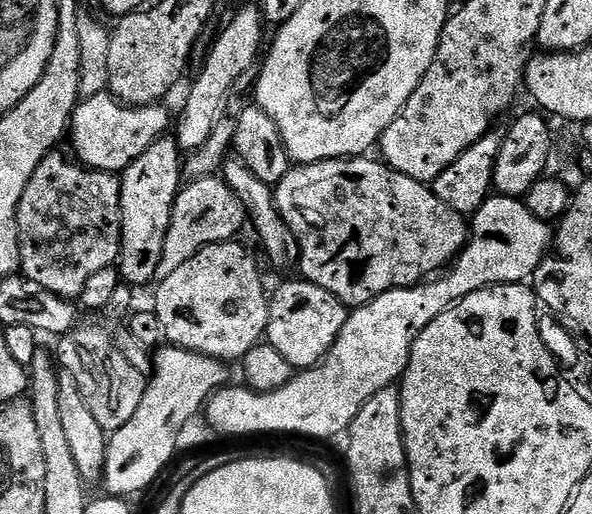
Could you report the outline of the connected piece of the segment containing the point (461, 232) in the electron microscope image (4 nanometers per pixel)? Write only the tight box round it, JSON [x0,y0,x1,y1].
[274,157,469,309]

